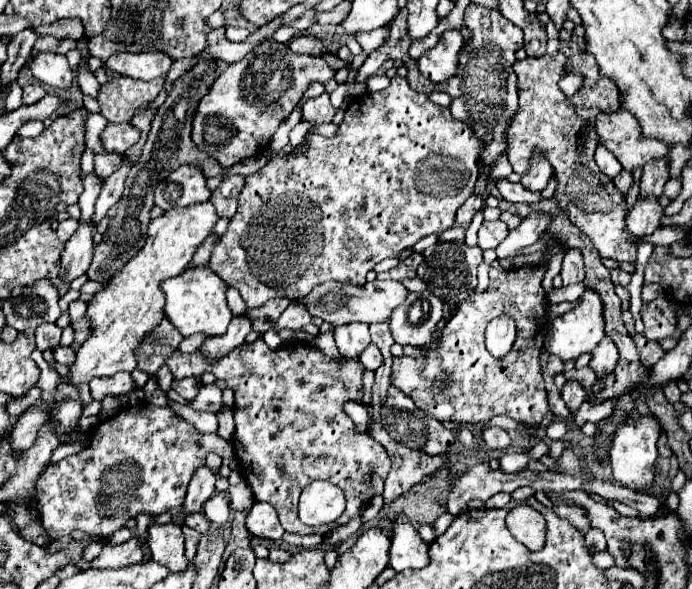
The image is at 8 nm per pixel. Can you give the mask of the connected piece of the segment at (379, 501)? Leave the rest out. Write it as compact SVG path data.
M379 495L372 499L368 508L364 512L362 516L362 523L366 523L372 519L374 519L378 513L380 512L382 506L384 504L382 495Z

